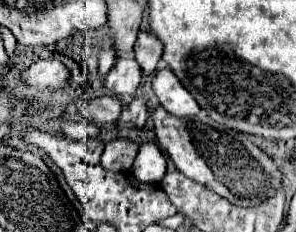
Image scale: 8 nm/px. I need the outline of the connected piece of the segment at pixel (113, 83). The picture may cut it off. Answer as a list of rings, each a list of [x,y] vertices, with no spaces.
[[[118,58],[116,66],[112,66],[112,70],[106,74],[104,86],[116,96],[134,94],[140,84],[140,76],[142,76],[142,70],[136,60]]]

